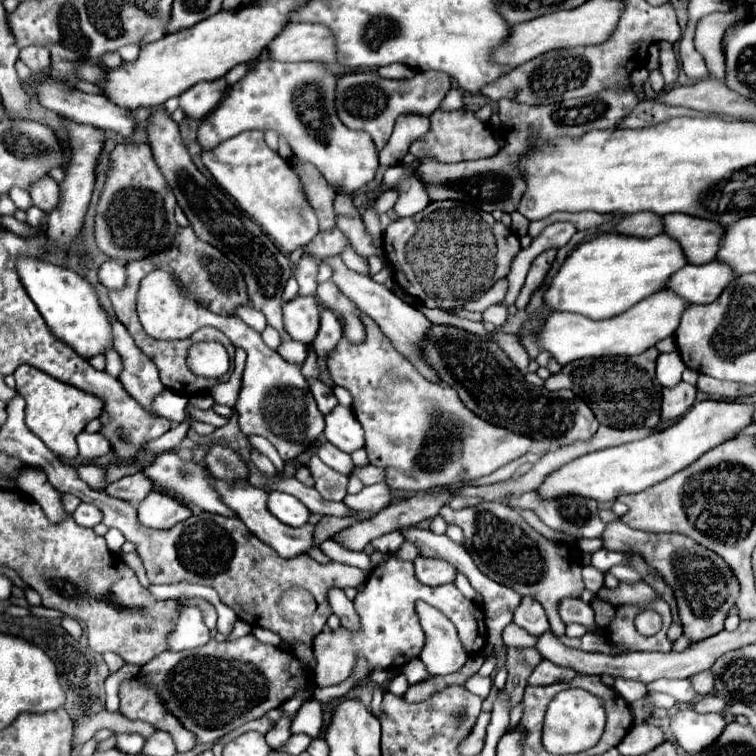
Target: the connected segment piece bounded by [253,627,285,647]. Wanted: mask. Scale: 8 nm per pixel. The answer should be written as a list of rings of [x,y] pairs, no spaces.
[[[255,627],[253,629],[253,635],[259,639],[259,641],[263,641],[263,643],[267,643],[267,645],[281,645],[281,643],[285,643],[277,633],[271,633],[271,631],[267,631],[267,629],[261,629],[261,627]]]

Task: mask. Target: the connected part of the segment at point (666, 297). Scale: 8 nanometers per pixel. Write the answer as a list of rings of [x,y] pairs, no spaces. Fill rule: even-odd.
[[[657,291],[647,299],[641,299],[631,309],[611,317],[593,321],[577,313],[551,313],[545,325],[537,333],[537,345],[541,351],[549,351],[563,367],[575,359],[585,357],[607,357],[607,355],[641,355],[657,341],[671,337],[679,325],[679,317],[687,301],[671,291]]]

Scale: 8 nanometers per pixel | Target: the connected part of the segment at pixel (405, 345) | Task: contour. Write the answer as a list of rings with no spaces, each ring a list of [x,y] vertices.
[[[329,257],[329,259],[325,259],[325,261],[333,267],[333,271],[335,271],[335,273],[333,273],[333,283],[341,289],[341,293],[343,293],[345,297],[349,297],[361,313],[369,315],[369,317],[381,327],[381,331],[391,339],[393,347],[395,347],[399,353],[403,353],[403,355],[417,367],[417,371],[419,371],[425,379],[435,381],[435,383],[441,383],[441,381],[437,379],[435,371],[433,371],[431,367],[427,367],[427,363],[425,363],[425,361],[421,359],[421,355],[419,355],[419,341],[425,337],[427,327],[429,327],[431,323],[429,323],[411,303],[407,303],[407,301],[403,301],[401,297],[397,297],[397,295],[395,295],[393,291],[389,291],[385,285],[379,285],[379,283],[375,283],[371,277],[365,277],[365,275],[359,275],[359,273],[347,269],[347,267],[343,265],[341,257]]]

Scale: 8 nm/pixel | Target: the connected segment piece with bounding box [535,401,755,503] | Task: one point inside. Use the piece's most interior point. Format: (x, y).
(603, 475)

